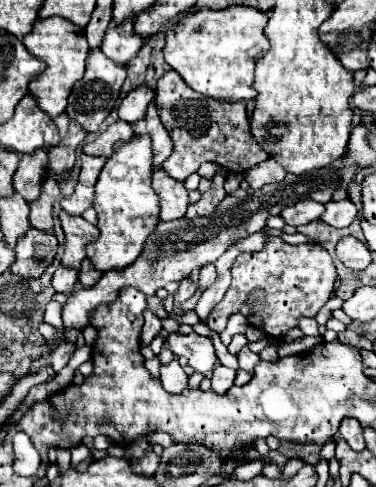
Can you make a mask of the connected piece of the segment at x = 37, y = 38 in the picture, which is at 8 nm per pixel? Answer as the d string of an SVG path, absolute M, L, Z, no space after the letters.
M59 16L37 20L33 26L33 32L29 32L23 38L23 44L29 50L29 54L33 54L35 58L45 62L43 74L39 74L35 80L31 80L29 92L33 94L37 106L43 112L47 112L51 118L57 118L67 106L67 96L73 90L73 84L79 82L79 78L83 78L83 72L85 72L85 58L89 54L89 46L87 46L83 28L63 20Z

